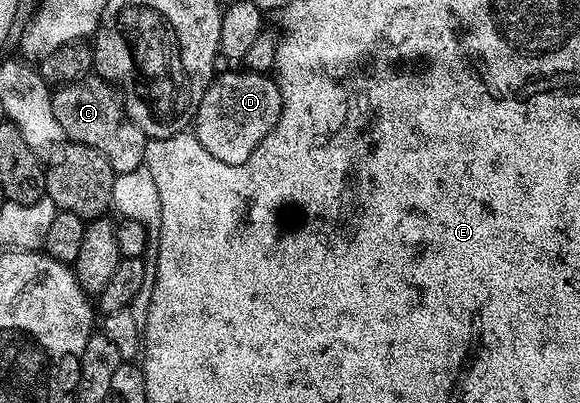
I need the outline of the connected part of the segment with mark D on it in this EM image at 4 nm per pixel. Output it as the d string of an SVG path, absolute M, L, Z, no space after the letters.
M221 70L213 78L206 93L202 93L194 120L194 138L210 157L218 157L218 161L226 161L226 165L242 165L262 137L274 129L282 113L282 95L275 78L259 71L239 70Z

